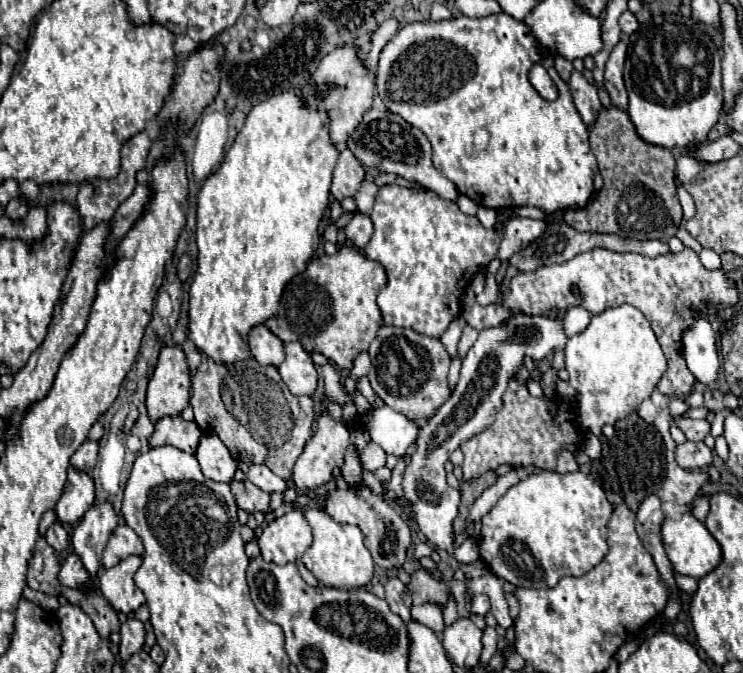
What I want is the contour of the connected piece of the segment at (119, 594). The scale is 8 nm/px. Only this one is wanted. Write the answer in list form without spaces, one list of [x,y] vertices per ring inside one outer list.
[[[128,556],[120,564],[106,568],[100,576],[100,594],[108,600],[108,604],[124,614],[138,610],[146,598],[134,584],[134,572],[140,568],[140,556]]]

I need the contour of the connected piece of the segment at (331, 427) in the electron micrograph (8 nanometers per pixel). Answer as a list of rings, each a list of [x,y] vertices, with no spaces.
[[[322,414],[318,418],[316,434],[310,438],[310,442],[304,448],[304,452],[298,456],[298,460],[294,464],[292,478],[294,478],[294,484],[298,486],[298,490],[308,490],[308,488],[314,488],[314,486],[328,484],[330,478],[332,478],[332,470],[336,466],[344,464],[344,452],[346,452],[348,444],[350,444],[348,428],[342,422],[336,422],[332,416]]]

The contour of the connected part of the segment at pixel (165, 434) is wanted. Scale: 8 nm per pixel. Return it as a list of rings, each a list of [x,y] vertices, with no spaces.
[[[164,416],[164,418],[156,420],[154,432],[152,432],[148,444],[152,448],[170,444],[188,454],[194,454],[198,442],[200,442],[200,436],[202,436],[202,432],[194,422],[186,422],[180,416]]]

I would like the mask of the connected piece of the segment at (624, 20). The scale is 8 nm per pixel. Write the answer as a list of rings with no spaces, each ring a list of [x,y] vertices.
[[[626,10],[626,12],[620,16],[620,28],[622,28],[624,34],[632,34],[632,32],[638,28],[638,20],[636,20],[636,16],[634,16],[630,10]]]

